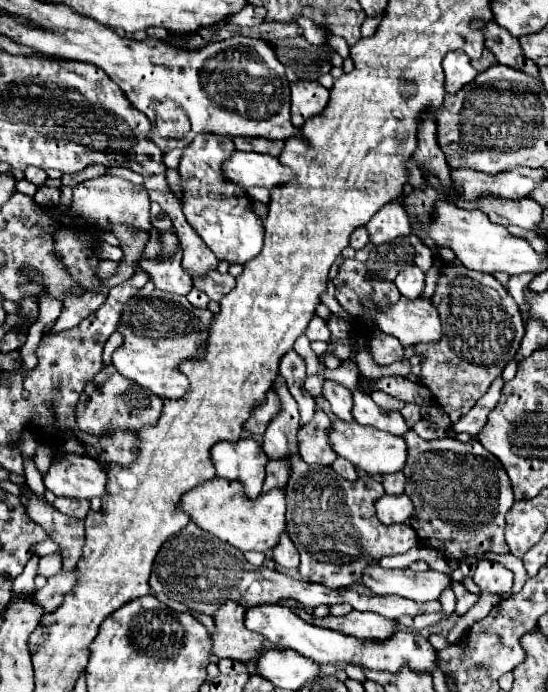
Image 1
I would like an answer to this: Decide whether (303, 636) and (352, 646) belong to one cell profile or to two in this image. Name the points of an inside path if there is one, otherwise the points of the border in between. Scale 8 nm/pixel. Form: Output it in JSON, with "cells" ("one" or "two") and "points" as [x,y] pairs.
{"cells":"one","points":[[327,643]]}

